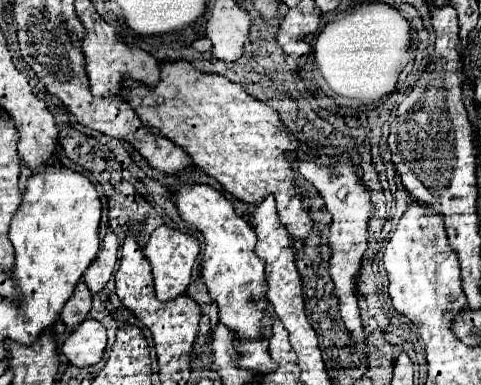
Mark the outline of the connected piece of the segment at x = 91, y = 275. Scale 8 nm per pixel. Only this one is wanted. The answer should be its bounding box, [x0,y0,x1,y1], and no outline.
[84,230,118,292]

